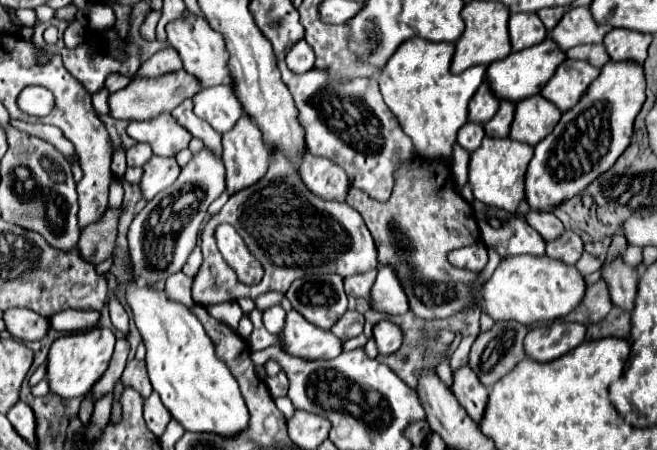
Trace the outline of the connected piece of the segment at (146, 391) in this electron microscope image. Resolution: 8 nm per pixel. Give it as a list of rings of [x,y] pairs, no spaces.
[[[137,359],[129,361],[121,379],[123,379],[123,385],[135,385],[135,389],[139,389],[143,397],[151,395],[151,383],[149,383],[145,363]]]

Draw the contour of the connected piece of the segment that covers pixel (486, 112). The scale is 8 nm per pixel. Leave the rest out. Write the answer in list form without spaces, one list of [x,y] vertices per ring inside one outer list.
[[[483,81],[473,99],[469,101],[469,121],[475,123],[487,123],[499,109],[499,97],[491,91],[489,83]]]

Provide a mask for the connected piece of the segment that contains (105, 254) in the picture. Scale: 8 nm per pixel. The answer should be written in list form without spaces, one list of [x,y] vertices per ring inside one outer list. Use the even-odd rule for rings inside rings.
[[[111,209],[105,213],[99,225],[83,227],[77,245],[79,257],[93,265],[99,265],[101,261],[109,259],[115,249],[117,223],[119,223],[119,209]]]

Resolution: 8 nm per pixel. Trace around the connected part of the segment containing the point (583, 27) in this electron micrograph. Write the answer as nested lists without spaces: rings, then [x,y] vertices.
[[[571,7],[563,21],[549,33],[549,37],[563,49],[569,51],[571,47],[585,45],[585,43],[601,43],[603,37],[611,31],[611,25],[599,25],[589,7]]]

